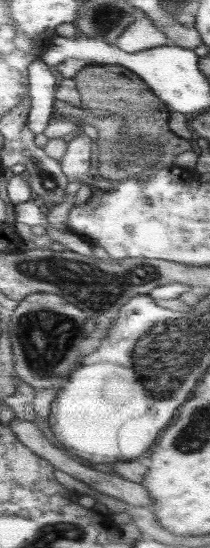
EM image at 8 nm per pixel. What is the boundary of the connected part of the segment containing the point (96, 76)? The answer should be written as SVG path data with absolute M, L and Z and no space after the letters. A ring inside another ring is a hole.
M89 64L74 76L81 104L74 107L55 99L51 118L69 119L76 123L88 123L97 128L97 146L100 149L101 166L113 174L101 174L111 180L131 180L147 170L161 170L174 165L174 158L182 152L192 150L191 140L177 137L168 127L172 110L153 93L150 86L133 71L121 65ZM119 130L125 130L121 135ZM167 142L167 144L165 144Z

